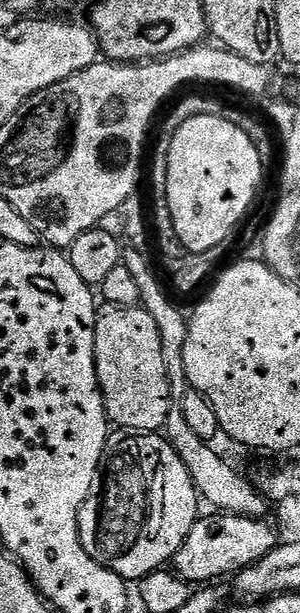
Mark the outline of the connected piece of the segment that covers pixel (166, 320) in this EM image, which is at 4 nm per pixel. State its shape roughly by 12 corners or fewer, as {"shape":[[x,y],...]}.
{"shape":[[127,247],[140,302],[160,330],[169,378],[165,435],[217,511],[261,519],[269,501],[189,427],[189,319],[147,255]]}

